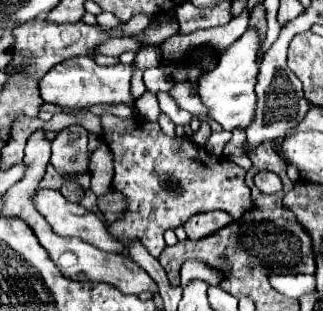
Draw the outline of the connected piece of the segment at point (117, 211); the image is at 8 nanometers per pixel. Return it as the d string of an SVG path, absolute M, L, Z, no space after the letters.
M110 189L106 195L98 197L98 209L106 217L106 223L114 223L124 211L124 195L120 191Z

